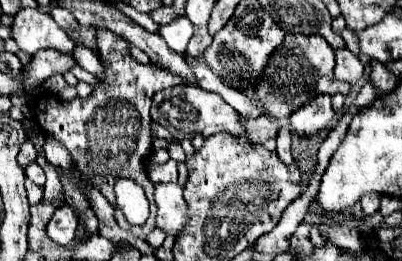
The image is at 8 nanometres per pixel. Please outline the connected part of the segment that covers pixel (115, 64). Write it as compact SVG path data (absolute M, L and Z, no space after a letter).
M101 28L97 32L97 56L105 66L105 78L101 80L99 86L93 88L93 96L85 100L75 98L71 102L59 102L57 98L43 98L37 110L37 124L43 128L43 132L57 138L71 152L77 170L93 180L95 188L109 200L111 206L115 206L113 184L117 178L131 178L143 186L147 198L151 200L149 220L143 226L133 226L125 220L123 212L117 206L115 206L115 218L121 228L133 232L137 238L145 238L155 228L157 218L153 184L149 182L145 172L147 158L153 152L153 138L155 138L149 126L151 102L157 92L173 86L187 86L189 82L155 64L139 64L131 56L129 46L127 42L123 42L123 38Z

